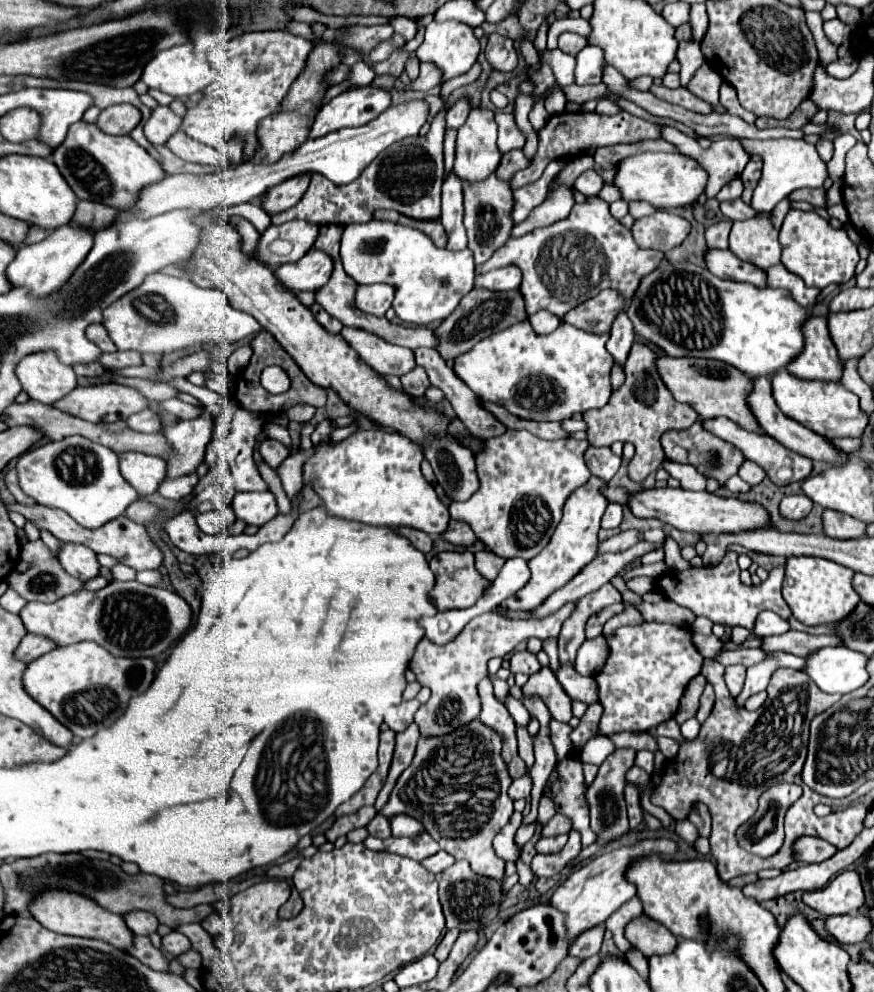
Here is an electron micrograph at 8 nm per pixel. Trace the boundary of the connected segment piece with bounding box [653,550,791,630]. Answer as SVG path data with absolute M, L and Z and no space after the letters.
M727 550L723 560L717 566L703 566L703 568L687 568L687 570L667 570L667 574L659 576L655 582L653 592L661 592L673 602L691 608L697 616L705 616L715 624L729 624L729 626L745 626L753 628L755 618L761 610L773 610L781 618L789 618L791 610L781 596L781 582L783 582L783 566L771 570L771 584L761 586L745 586L740 580L741 569L737 562L738 554Z

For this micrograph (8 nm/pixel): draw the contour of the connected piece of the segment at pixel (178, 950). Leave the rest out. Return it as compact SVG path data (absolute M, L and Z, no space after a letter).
M171 930L167 936L163 936L163 950L171 952L173 956L179 956L191 948L191 942L187 936L183 936L177 930Z

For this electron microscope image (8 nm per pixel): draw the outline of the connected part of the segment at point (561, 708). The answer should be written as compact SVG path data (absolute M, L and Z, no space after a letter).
M543 666L537 674L529 676L527 684L523 686L523 694L531 696L537 694L547 704L551 716L561 722L569 722L571 714L571 698L555 678L555 672L549 666Z

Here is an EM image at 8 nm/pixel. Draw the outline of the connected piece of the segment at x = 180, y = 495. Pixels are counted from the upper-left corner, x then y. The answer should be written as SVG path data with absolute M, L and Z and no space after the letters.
M193 472L193 474L185 474L181 478L165 478L159 486L159 494L169 498L169 500L183 500L187 496L193 494L195 486L199 482L199 476Z

